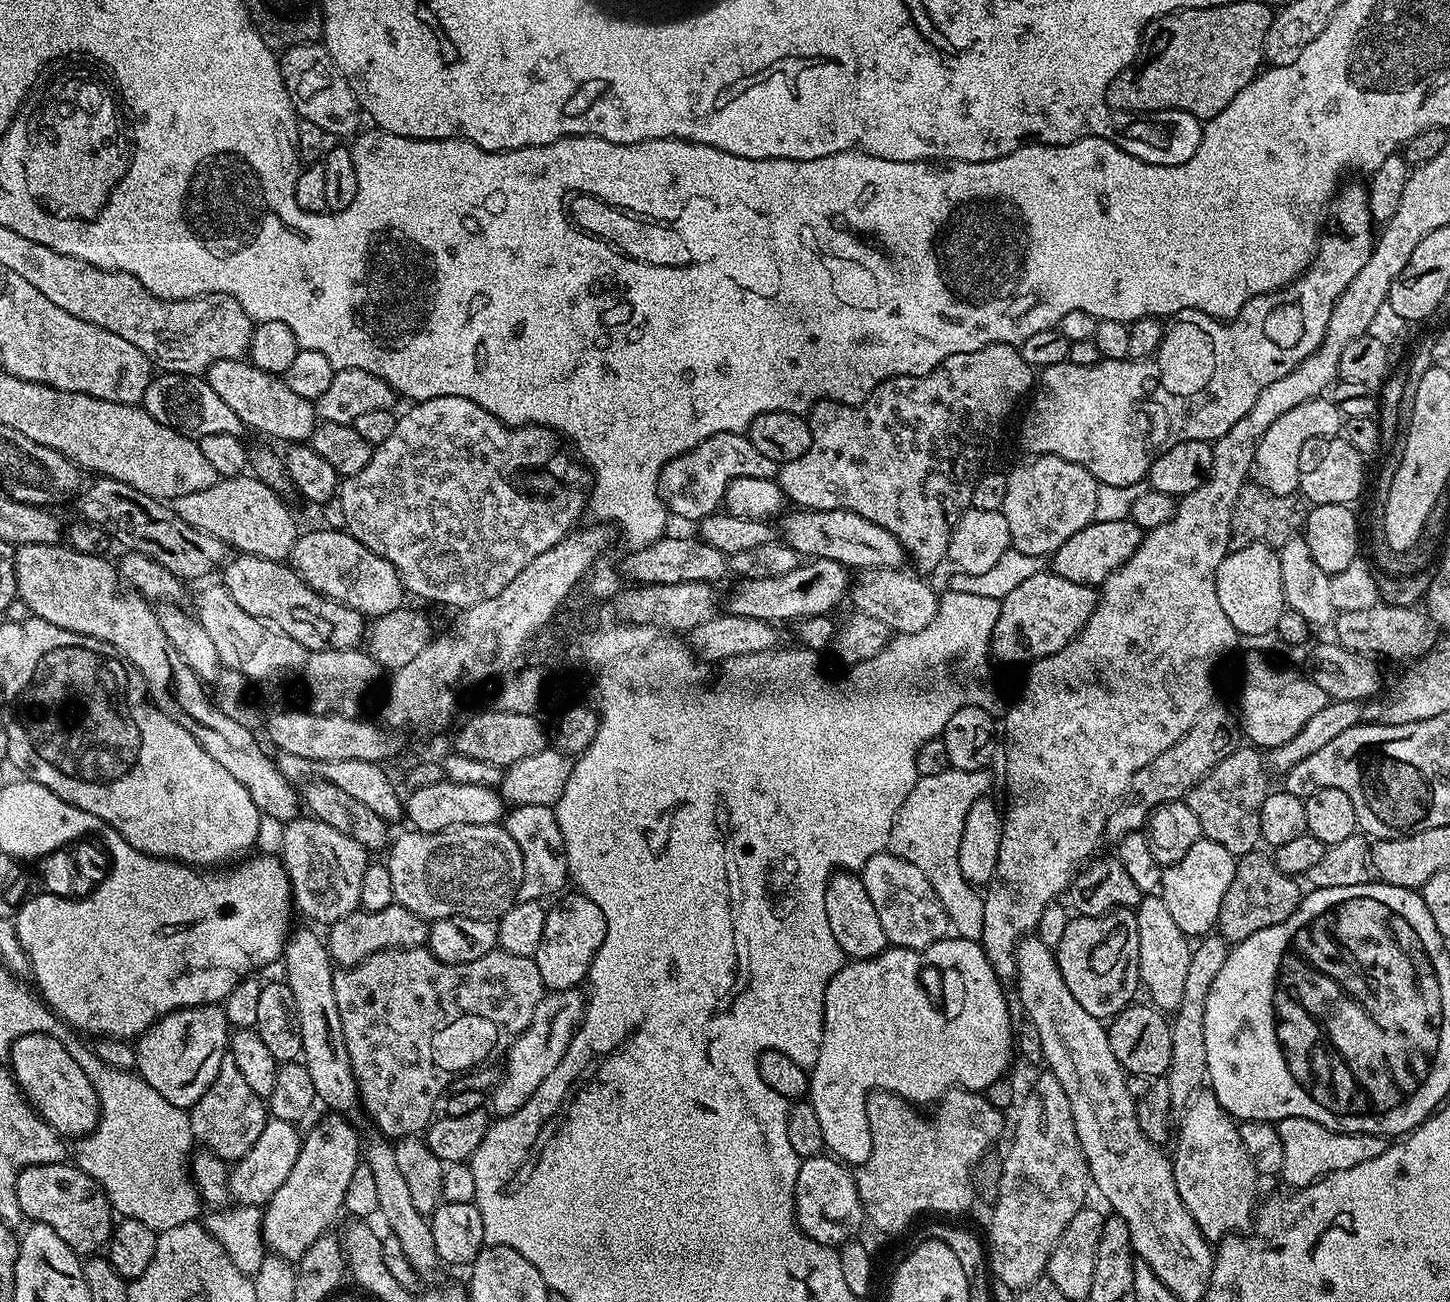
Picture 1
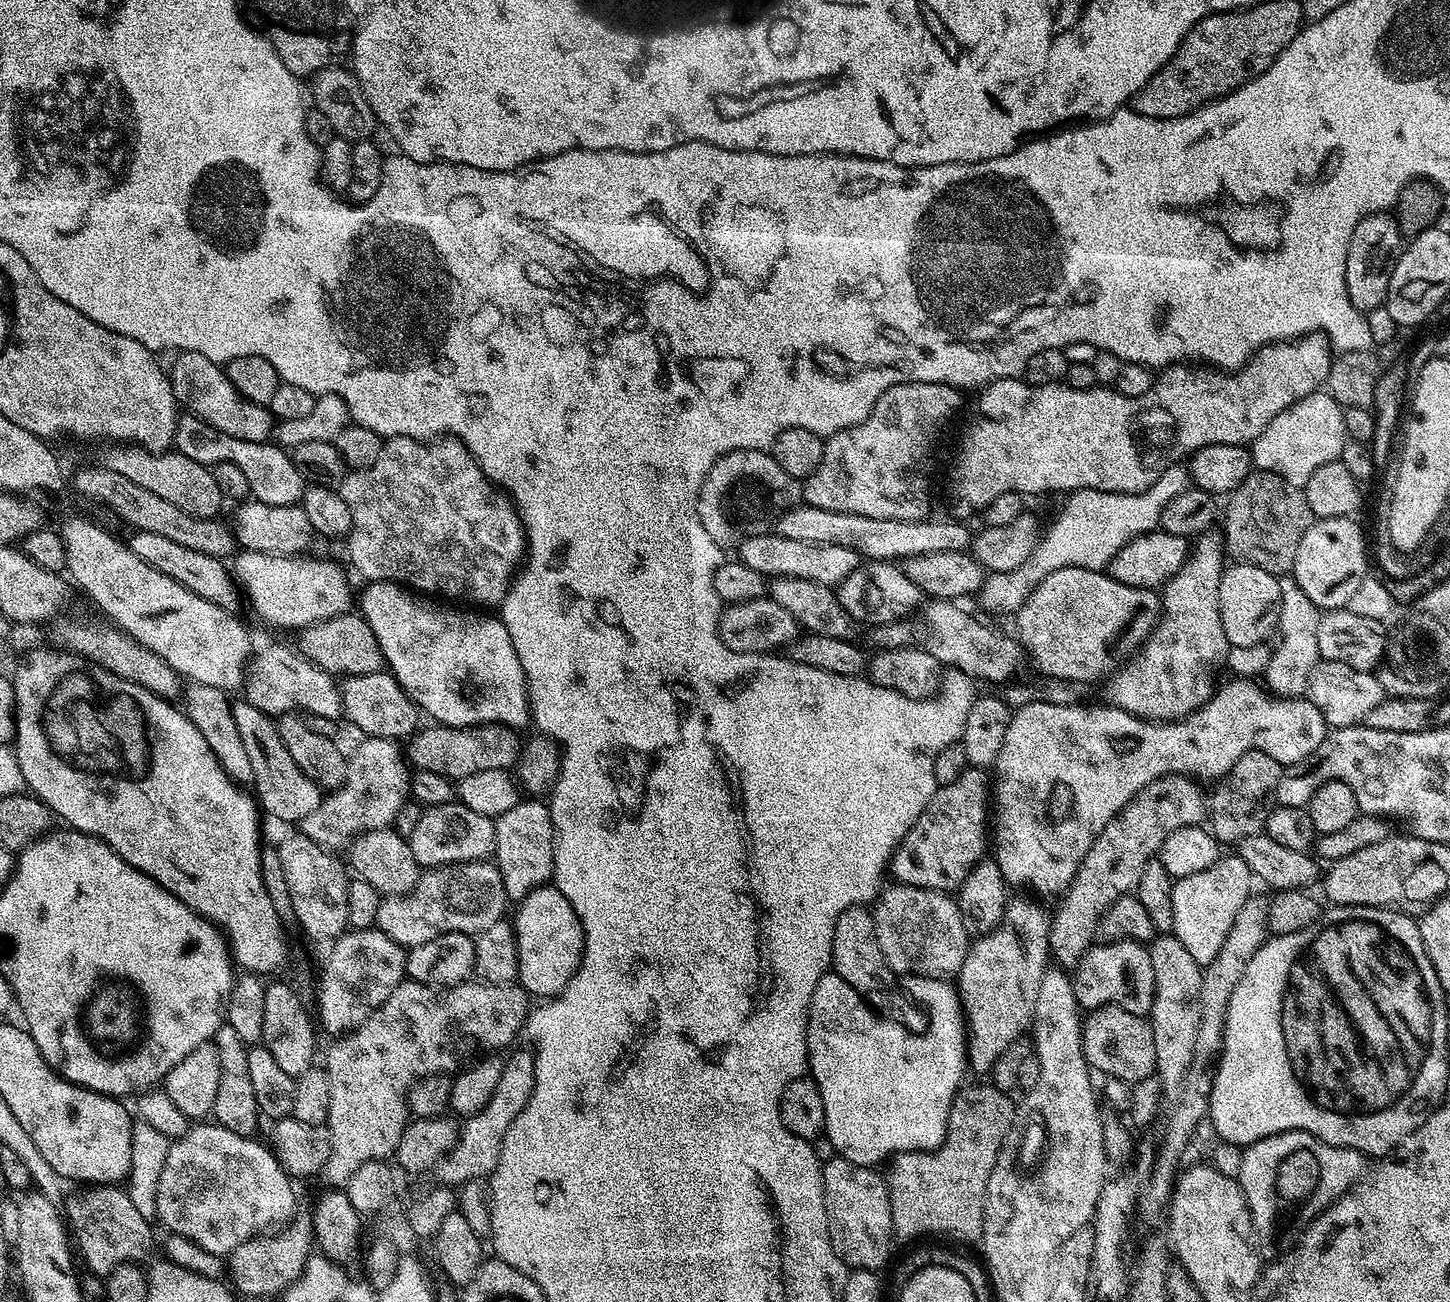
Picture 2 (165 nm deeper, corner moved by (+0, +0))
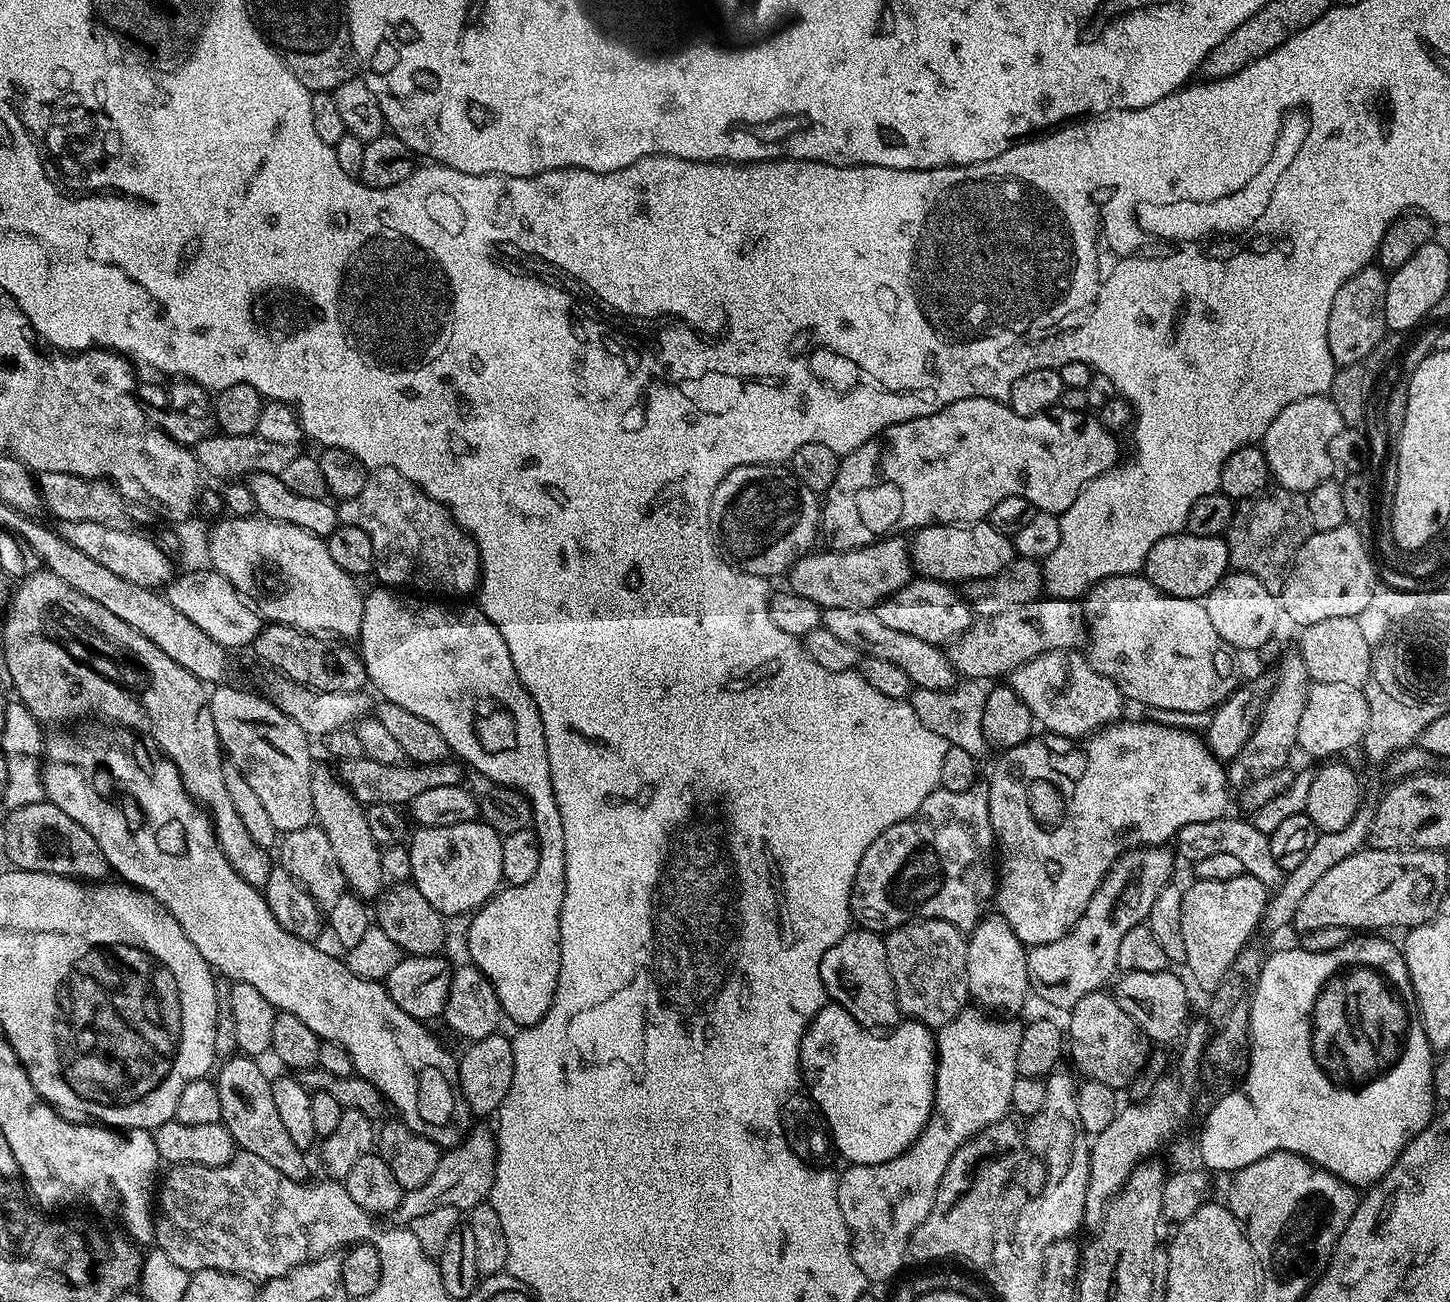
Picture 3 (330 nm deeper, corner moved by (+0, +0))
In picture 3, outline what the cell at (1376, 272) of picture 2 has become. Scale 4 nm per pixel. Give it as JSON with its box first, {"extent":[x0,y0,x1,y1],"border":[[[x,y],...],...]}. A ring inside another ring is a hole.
{"extent":[1327,266,1387,366],"border":[[[1369,266],[1352,276],[1334,296],[1327,322],[1327,342],[1338,366],[1361,363],[1386,334],[1385,302],[1387,275],[1376,266]]]}

